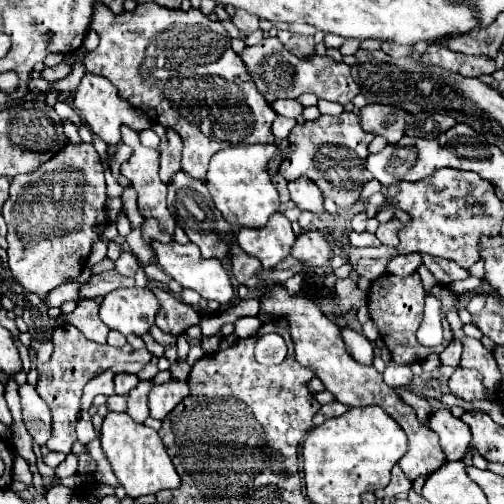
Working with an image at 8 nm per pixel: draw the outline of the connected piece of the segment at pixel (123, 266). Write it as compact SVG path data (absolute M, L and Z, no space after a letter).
M122 252L120 258L114 262L114 270L118 270L122 276L134 276L138 270L138 260L130 252Z

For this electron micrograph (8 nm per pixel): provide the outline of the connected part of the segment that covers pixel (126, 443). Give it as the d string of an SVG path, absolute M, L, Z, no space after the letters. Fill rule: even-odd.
M110 412L102 424L102 448L112 464L114 474L120 484L126 488L128 496L138 498L142 494L156 494L160 490L174 490L180 486L180 476L174 470L172 458L166 454L166 448L156 430L134 422L126 412Z

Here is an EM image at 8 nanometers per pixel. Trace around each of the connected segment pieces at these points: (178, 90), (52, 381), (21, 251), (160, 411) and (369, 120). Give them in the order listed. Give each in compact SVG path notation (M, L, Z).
M156 2L138 4L134 12L114 14L102 4L94 4L90 28L100 36L100 44L94 52L88 52L82 60L88 74L98 74L108 78L118 94L128 100L134 108L148 114L148 118L164 128L172 128L180 134L184 142L182 170L194 178L204 180L210 158L224 148L244 146L244 144L276 144L278 152L272 156L274 164L268 164L270 176L278 172L282 162L282 150L288 146L288 140L278 140L270 132L270 124L276 118L276 112L270 104L258 94L254 82L248 76L246 64L230 48L230 36L220 22L212 22L200 10L168 10Z
M72 324L58 326L52 334L52 340L54 340L54 354L52 354L50 362L42 364L42 368L38 366L38 386L36 386L36 390L42 396L42 400L50 406L52 420L54 420L52 422L52 438L48 440L46 446L52 452L68 454L72 450L72 444L76 442L74 426L76 426L78 416L80 416L82 388L90 378L100 374L100 352L98 352L98 344L88 340Z
M68 144L32 174L18 174L10 180L10 196L2 208L8 226L8 268L26 292L44 298L56 286L78 276L84 268L94 240L108 226L106 216L106 182L100 156L92 144Z
M170 380L166 384L154 386L148 394L150 416L156 420L164 420L188 394L190 394L190 388L186 382Z
M366 104L360 110L360 126L364 132L384 136L388 144L396 144L404 136L406 112L382 104Z

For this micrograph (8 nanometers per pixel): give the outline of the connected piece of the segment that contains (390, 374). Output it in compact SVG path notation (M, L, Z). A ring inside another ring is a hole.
M394 360L386 366L386 372L384 372L384 380L390 384L390 386L408 386L412 382L414 374L410 370L410 366L402 366L402 364L396 364Z

